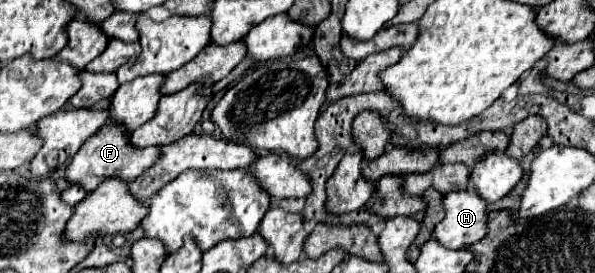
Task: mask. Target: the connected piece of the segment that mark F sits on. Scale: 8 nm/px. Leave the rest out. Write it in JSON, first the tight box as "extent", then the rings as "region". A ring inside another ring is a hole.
{"extent":[67,123,161,191],"region":[[[111,123],[103,127],[95,137],[83,143],[83,147],[77,151],[77,155],[71,159],[67,167],[67,179],[71,183],[83,185],[87,191],[93,191],[95,187],[99,187],[101,181],[105,181],[107,177],[121,177],[125,181],[133,181],[135,177],[139,177],[139,173],[149,169],[159,159],[159,155],[161,155],[161,147],[137,149],[131,145],[127,129],[123,125]]]}

